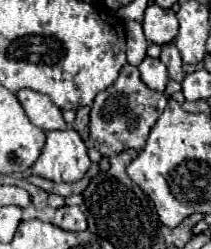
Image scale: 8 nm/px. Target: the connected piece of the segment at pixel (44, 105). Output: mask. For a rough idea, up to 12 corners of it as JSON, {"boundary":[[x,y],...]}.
{"boundary":[[32,89],[16,93],[32,125],[66,129],[62,111]]}

